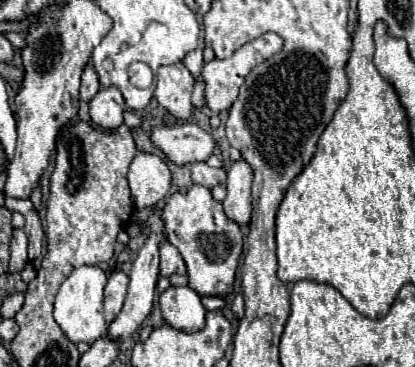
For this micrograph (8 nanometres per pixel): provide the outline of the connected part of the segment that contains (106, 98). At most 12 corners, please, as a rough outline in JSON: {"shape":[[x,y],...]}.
{"shape":[[102,88],[90,100],[92,124],[104,130],[122,124],[124,98]]}

